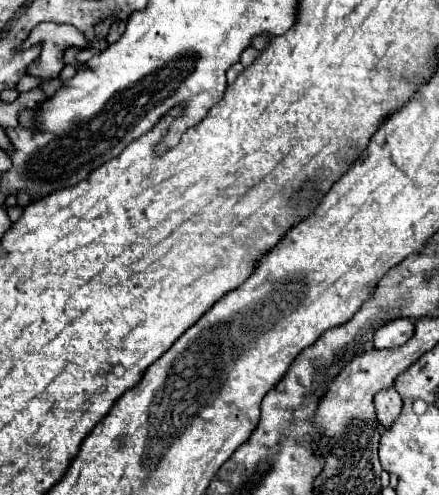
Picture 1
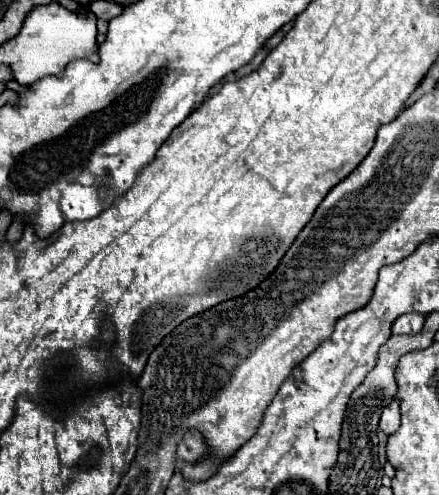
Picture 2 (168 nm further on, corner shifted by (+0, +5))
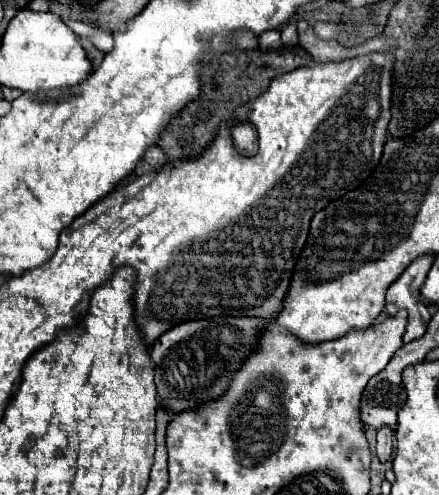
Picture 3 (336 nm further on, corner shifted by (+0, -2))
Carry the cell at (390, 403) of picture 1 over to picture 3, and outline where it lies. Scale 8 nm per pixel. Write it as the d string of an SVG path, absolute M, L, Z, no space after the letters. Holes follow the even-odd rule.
M381 427L379 433L377 433L377 445L375 445L375 453L377 453L377 459L381 463L387 463L393 455L393 431L389 427Z

